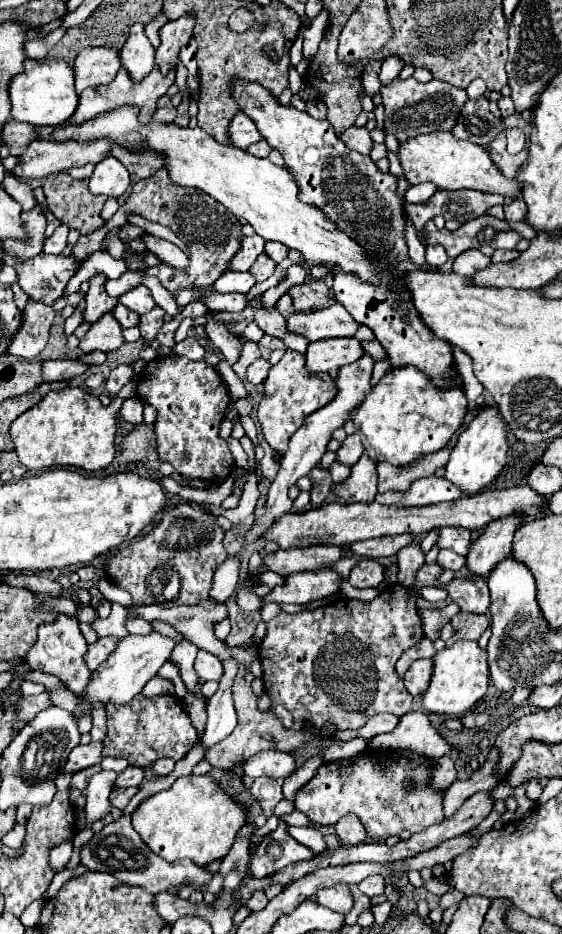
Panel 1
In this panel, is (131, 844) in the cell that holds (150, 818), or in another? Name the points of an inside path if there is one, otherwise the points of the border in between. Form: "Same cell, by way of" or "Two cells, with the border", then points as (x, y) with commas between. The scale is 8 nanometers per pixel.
Two cells, with the border (131, 816), (133, 829), (140, 835), (148, 850), (153, 851), (155, 855), (170, 862), (187, 858), (195, 863), (196, 866), (205, 867)

